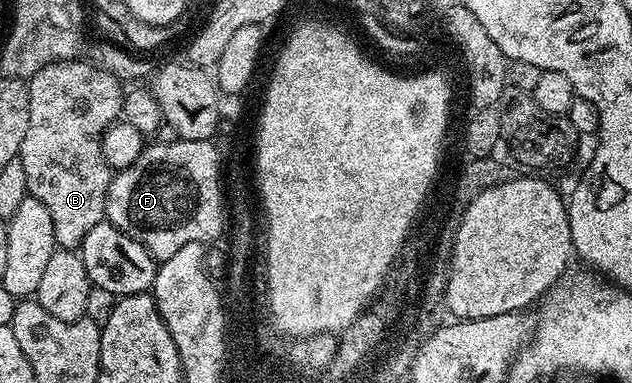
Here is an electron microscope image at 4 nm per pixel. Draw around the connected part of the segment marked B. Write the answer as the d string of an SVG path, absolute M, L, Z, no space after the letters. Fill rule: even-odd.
M84 59L44 65L28 79L28 133L18 150L24 165L29 198L40 201L52 217L58 247L81 248L84 233L103 222L112 169L104 161L102 136L122 114L123 84L112 74Z

